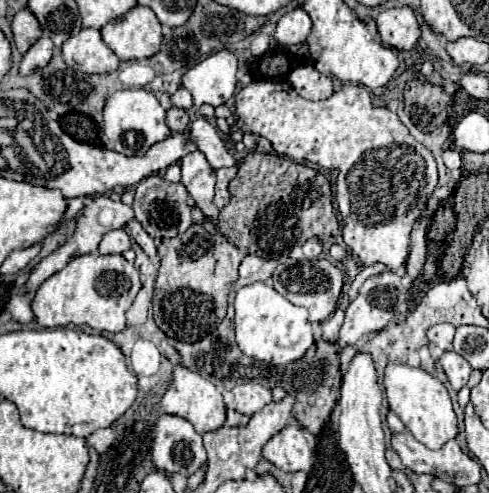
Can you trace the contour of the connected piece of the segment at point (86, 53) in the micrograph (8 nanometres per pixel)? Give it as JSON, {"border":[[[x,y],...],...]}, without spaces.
{"border":[[[83,28],[77,36],[71,36],[61,50],[63,60],[83,74],[109,74],[119,66],[115,52],[103,42],[101,32],[95,28]]]}

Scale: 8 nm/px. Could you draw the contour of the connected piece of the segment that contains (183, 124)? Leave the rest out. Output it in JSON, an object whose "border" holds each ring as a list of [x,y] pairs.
{"border":[[[169,108],[167,110],[167,126],[171,128],[171,132],[183,132],[189,126],[189,116],[185,110],[181,108]]]}

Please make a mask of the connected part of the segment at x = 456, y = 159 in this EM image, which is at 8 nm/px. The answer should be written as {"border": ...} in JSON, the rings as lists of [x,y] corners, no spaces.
{"border":[[[453,148],[445,150],[445,154],[443,154],[443,162],[445,162],[445,166],[447,166],[449,170],[457,170],[457,168],[461,168],[461,154],[459,154],[459,150],[453,150]]]}

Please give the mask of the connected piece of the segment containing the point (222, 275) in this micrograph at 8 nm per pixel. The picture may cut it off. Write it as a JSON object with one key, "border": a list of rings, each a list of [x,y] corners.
{"border":[[[209,218],[203,224],[193,224],[173,240],[161,240],[157,252],[161,256],[161,268],[153,290],[155,322],[169,338],[197,342],[211,334],[225,318],[229,290],[237,280],[243,252],[229,244]]]}

